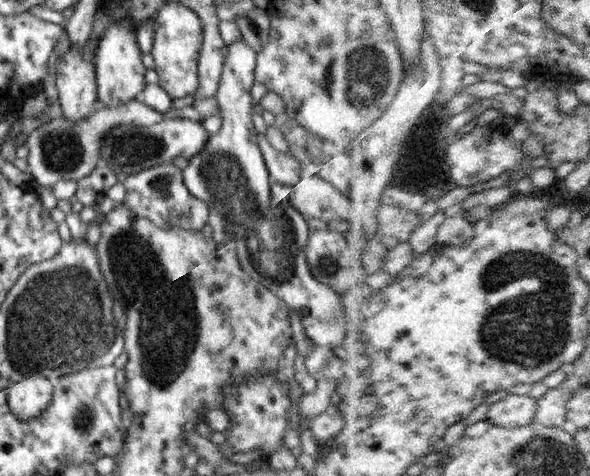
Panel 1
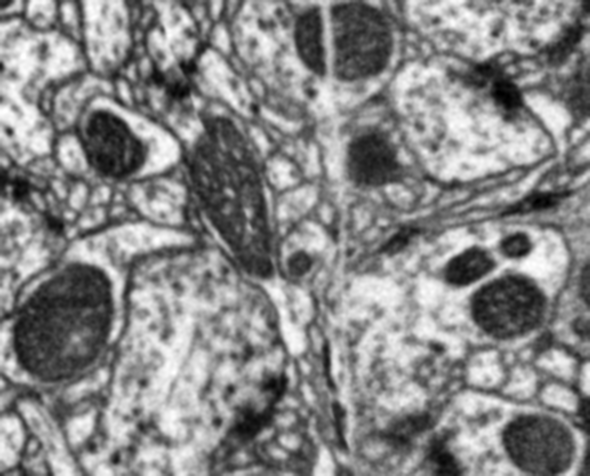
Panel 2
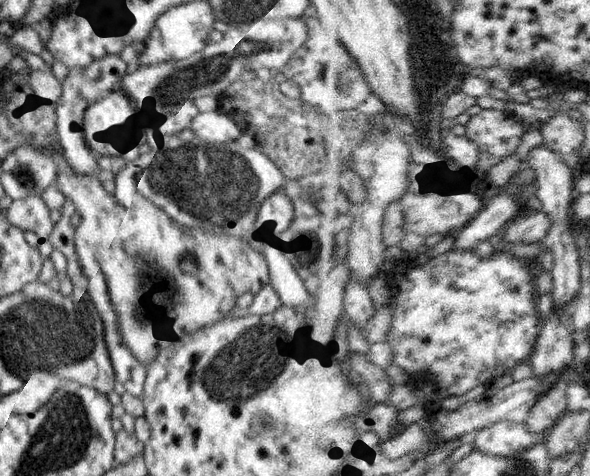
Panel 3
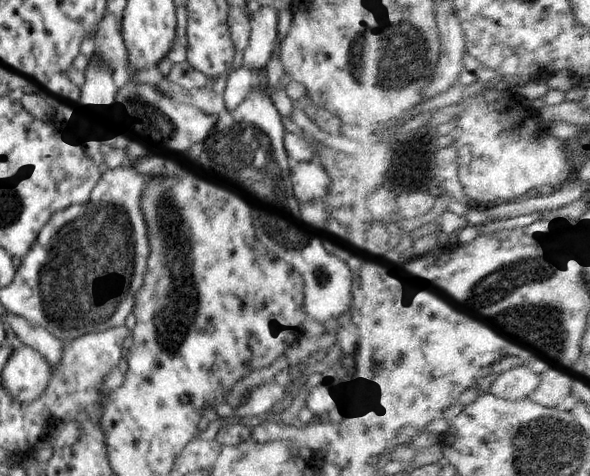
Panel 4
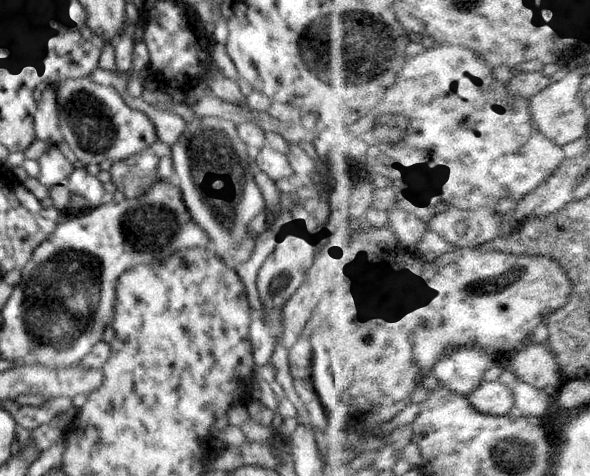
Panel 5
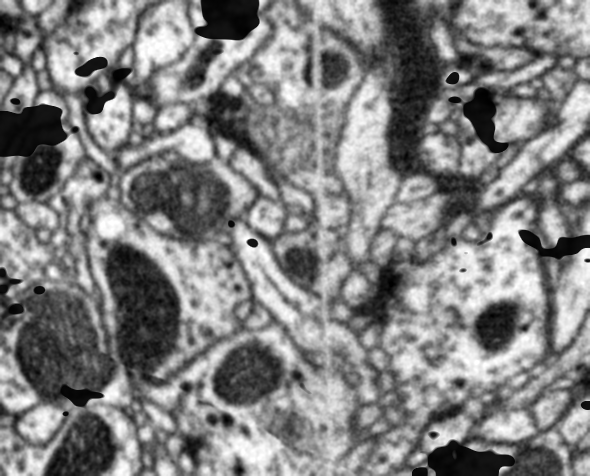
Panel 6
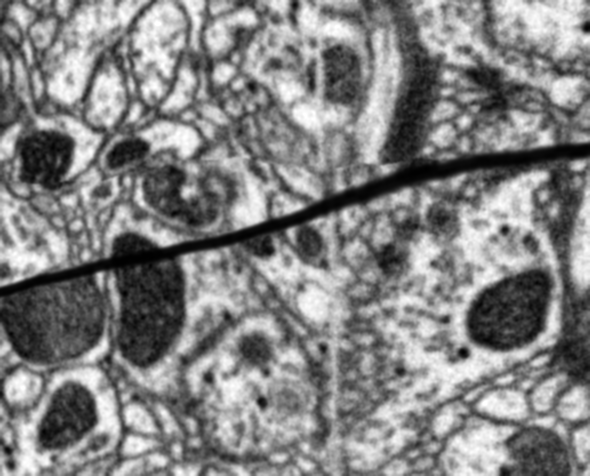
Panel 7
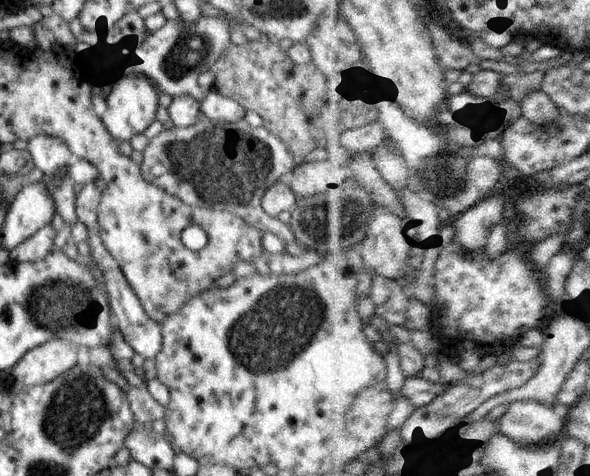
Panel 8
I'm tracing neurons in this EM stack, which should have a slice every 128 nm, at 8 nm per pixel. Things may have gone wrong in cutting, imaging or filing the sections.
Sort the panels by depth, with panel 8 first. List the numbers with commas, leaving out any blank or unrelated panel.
8, 3, 6, 7, 1, 4, 2, 5

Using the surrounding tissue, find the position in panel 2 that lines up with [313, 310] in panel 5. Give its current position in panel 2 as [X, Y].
[320, 295]

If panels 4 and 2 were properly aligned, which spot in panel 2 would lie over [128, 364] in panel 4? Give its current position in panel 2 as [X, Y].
[113, 413]

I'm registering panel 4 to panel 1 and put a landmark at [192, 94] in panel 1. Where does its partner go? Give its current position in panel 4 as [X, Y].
[219, 76]

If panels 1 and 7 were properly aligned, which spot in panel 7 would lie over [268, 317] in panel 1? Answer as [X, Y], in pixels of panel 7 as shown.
[247, 299]

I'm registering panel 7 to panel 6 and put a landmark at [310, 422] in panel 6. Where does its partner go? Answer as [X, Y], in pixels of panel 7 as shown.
[316, 400]

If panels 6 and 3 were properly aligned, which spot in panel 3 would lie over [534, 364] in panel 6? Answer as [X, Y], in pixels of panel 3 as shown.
[523, 363]

